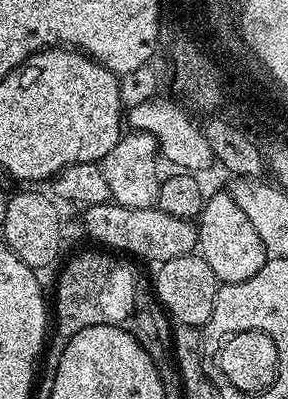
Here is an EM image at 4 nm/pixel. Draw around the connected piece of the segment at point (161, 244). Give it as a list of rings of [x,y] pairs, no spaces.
[[[105,204],[87,207],[83,214],[84,230],[96,241],[93,243],[112,252],[123,252],[133,259],[145,258],[151,264],[159,264],[183,254],[191,254],[198,246],[198,230],[189,219],[170,216],[159,208],[131,210],[125,206]]]

